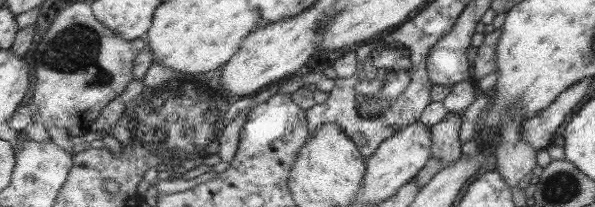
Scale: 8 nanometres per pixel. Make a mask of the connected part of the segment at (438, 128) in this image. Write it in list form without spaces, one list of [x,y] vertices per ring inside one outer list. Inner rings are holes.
[[[448,113],[439,123],[431,126],[433,156],[441,159],[445,167],[459,161],[462,154],[460,141],[461,115]]]

